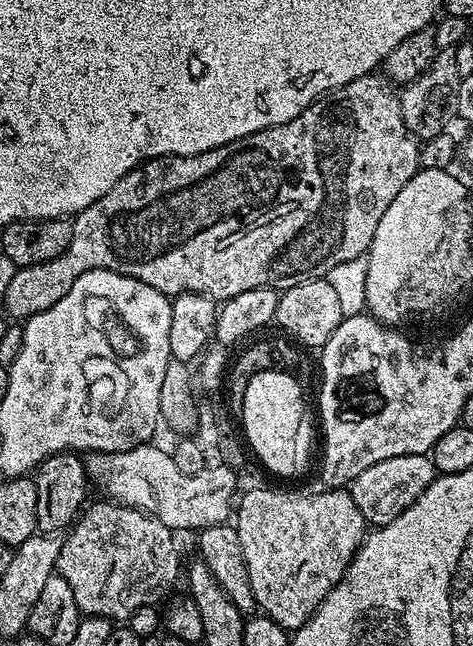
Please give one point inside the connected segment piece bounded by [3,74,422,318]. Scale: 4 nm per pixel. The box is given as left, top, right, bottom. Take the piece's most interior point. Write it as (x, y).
(286, 204)

